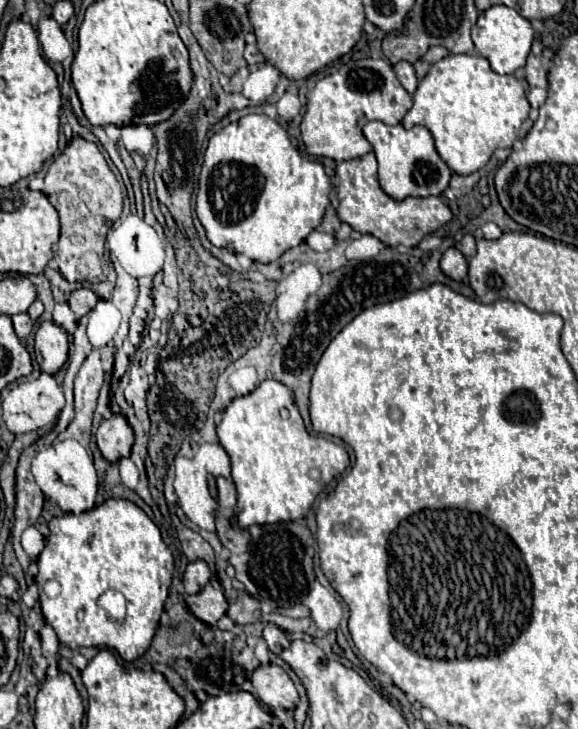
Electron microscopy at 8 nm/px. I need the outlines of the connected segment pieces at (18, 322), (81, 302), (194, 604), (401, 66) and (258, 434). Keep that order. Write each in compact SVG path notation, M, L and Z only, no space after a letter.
M14 314L12 324L14 324L14 330L20 340L26 340L26 336L32 332L32 326L34 326L34 322L30 320L28 314Z
M88 288L74 290L74 292L70 294L70 300L68 300L68 304L70 304L72 312L74 312L78 318L86 316L86 314L94 308L94 304L96 304L96 302L98 302L98 298L96 298L96 296L94 296L94 292L92 292L92 290L88 290Z
M206 584L204 590L200 590L194 596L186 598L186 604L190 608L190 612L206 622L208 626L214 626L228 610L228 602L224 598L224 592L220 588L214 588L212 584Z
M398 62L398 64L394 66L394 72L396 72L398 80L402 82L402 86L406 88L406 92L408 92L408 94L414 94L416 84L418 84L418 80L416 80L416 72L414 72L414 66L408 64L408 62Z
M264 380L252 394L232 400L224 412L222 422L218 424L218 438L230 456L231 478L238 492L236 520L237 525L243 529L252 524L276 524L304 518L322 486L328 484L336 472L340 476L348 466L348 452L342 446L322 436L310 436L306 432L298 406L292 398L292 390L276 380Z

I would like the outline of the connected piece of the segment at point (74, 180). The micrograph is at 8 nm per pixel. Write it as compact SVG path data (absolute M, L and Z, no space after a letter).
M72 138L66 150L50 162L44 182L44 194L58 210L62 224L60 238L52 246L60 274L68 282L104 282L108 276L108 266L104 262L106 232L122 214L122 190L104 156L96 144Z

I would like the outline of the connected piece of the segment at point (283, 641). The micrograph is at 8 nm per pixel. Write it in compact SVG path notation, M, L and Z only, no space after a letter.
M266 624L264 626L264 640L268 644L268 648L274 652L274 654L280 654L280 650L288 648L290 646L290 640L286 638L284 630L276 624Z

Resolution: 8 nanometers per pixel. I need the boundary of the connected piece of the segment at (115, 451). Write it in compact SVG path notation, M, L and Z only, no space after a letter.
M112 416L102 420L96 432L98 448L108 462L118 462L124 456L130 456L134 444L134 430L124 416Z

